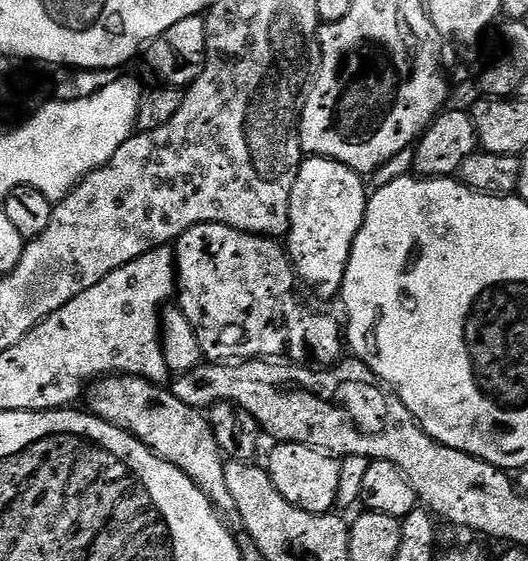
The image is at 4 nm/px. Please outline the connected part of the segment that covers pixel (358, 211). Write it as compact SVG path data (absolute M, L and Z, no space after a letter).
M303 157L296 184L292 184L290 229L284 235L284 245L286 253L290 255L290 263L294 266L297 281L301 285L303 282L311 286L316 297L337 299L341 295L352 244L364 224L367 201L367 183L363 175L331 158Z

